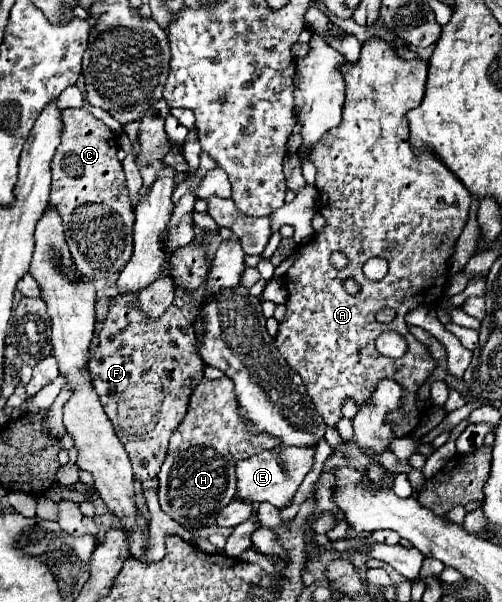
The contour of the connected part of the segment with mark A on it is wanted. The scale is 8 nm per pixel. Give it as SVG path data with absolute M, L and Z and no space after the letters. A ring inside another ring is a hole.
M369 37L361 45L359 61L347 61L341 67L341 75L345 81L343 121L335 129L325 133L325 137L311 153L311 163L317 167L315 185L319 191L319 213L325 217L327 225L315 235L313 243L303 245L301 255L285 275L285 287L289 293L285 305L287 317L279 325L275 345L285 361L301 375L315 409L331 427L335 427L335 423L343 417L341 401L345 397L353 399L359 405L371 395L375 383L381 377L395 379L405 389L405 399L401 411L391 413L389 421L397 423L397 437L405 437L421 421L421 413L415 405L415 393L437 365L425 345L413 339L413 335L407 331L405 315L417 305L433 307L443 297L447 281L447 261L467 221L471 193L455 177L455 173L451 173L451 169L443 161L439 161L437 155L433 155L431 151L417 153L409 143L409 125L405 113L411 107L417 107L425 97L427 61L403 59L387 39ZM333 251L343 251L349 257L349 265L345 269L339 271L331 267L329 255ZM371 257L383 257L389 263L389 273L381 281L371 281L363 275L363 265ZM347 277L353 277L359 283L361 291L357 295L349 295L343 289L343 281ZM385 307L397 313L391 323L379 323L375 319L377 311ZM383 331L397 331L399 335L403 335L409 345L403 357L391 359L375 349L375 339Z

